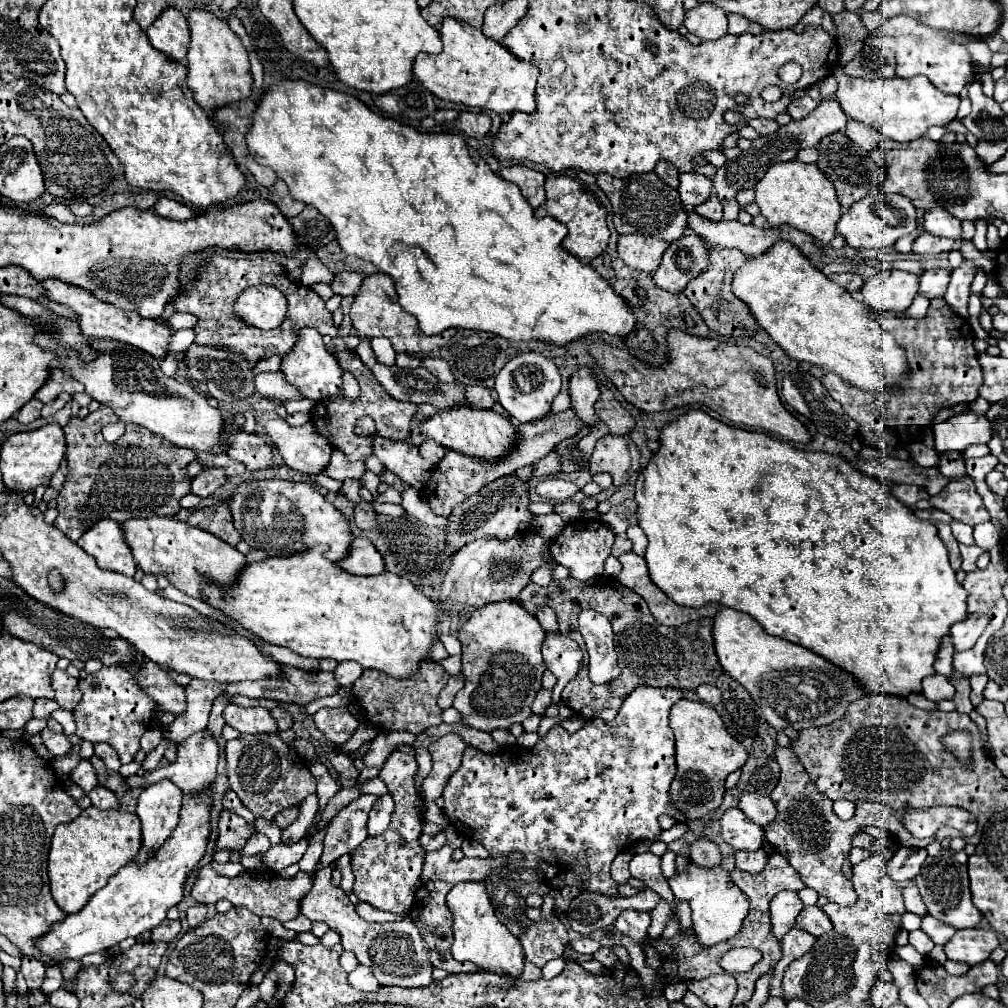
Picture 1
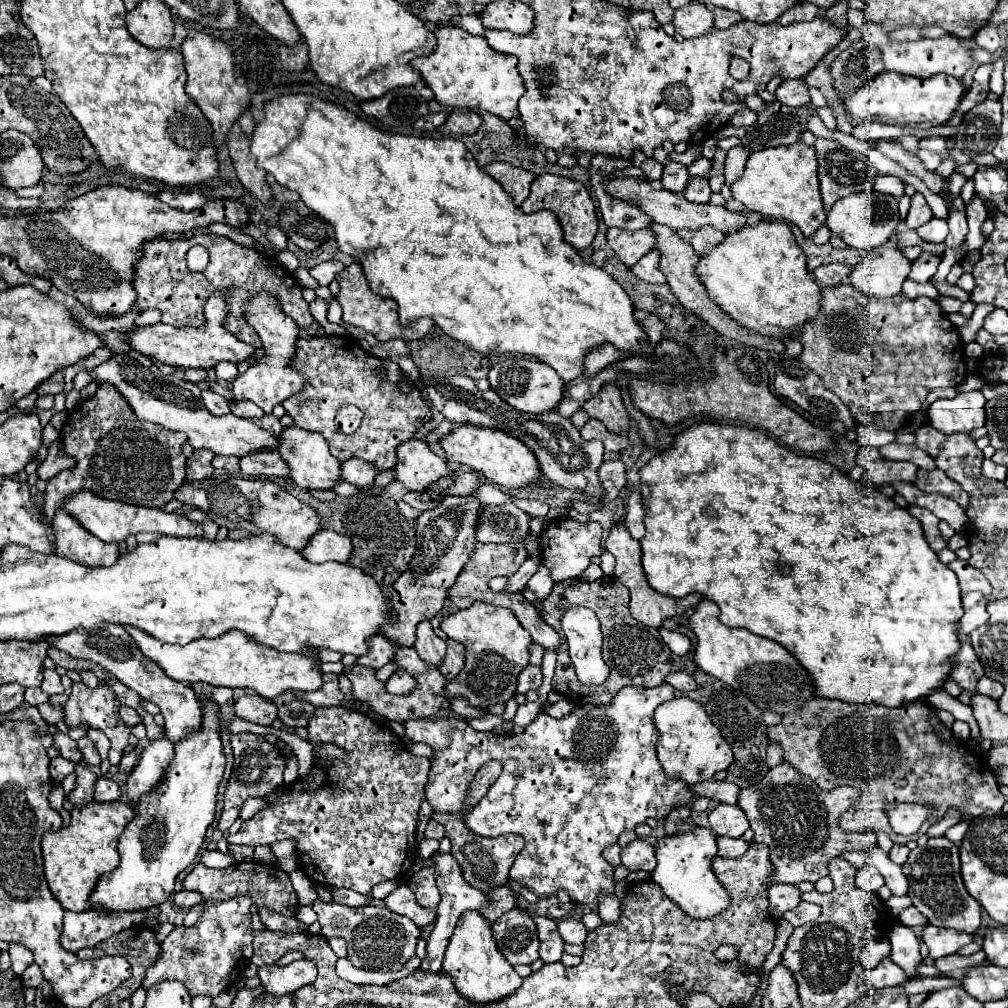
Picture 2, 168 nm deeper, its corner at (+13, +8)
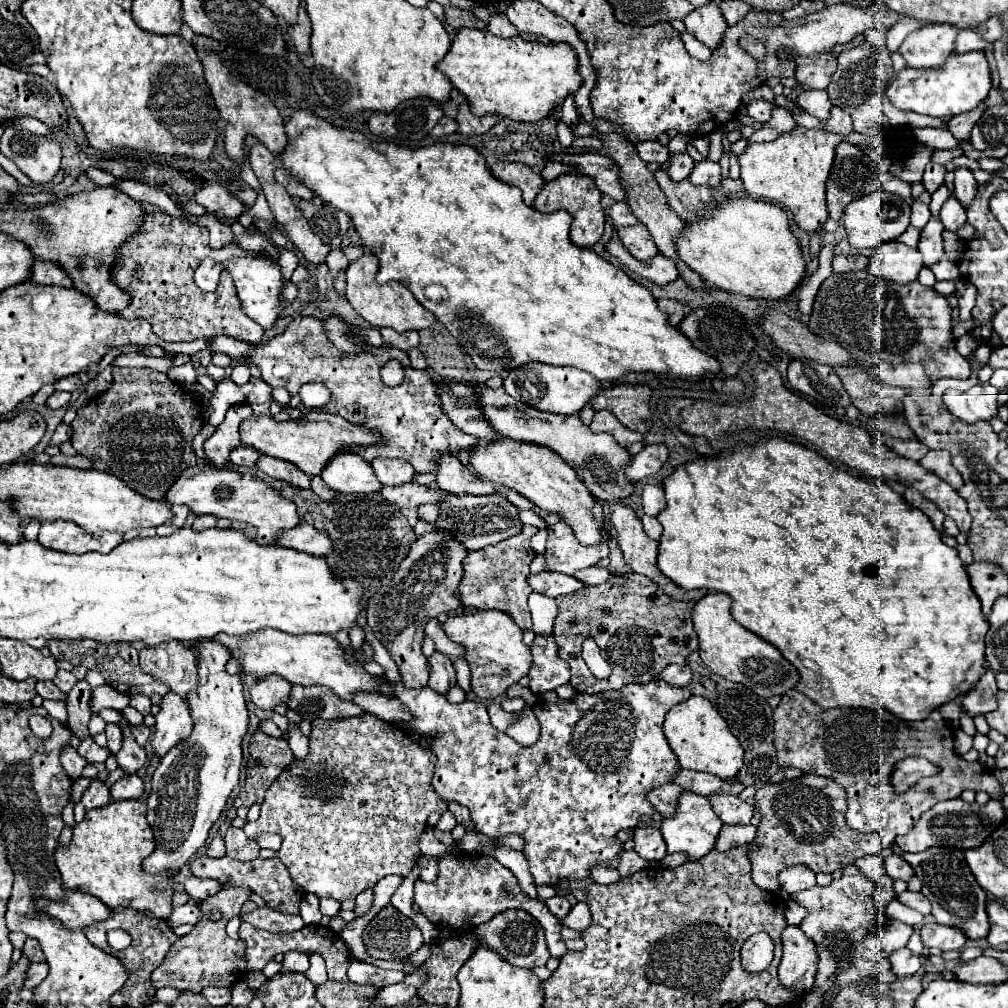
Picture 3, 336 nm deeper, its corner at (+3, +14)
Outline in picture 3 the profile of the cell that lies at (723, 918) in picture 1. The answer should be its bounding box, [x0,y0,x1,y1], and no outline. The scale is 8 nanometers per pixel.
[660,791,722,863]

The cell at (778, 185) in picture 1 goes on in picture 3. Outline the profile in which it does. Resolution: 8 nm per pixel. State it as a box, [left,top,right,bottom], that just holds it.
[738,127,884,233]

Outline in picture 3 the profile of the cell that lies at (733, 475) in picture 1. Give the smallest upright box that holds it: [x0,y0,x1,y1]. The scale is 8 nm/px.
[658,437,988,721]

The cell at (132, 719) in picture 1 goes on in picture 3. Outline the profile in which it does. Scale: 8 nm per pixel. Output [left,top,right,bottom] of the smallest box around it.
[116,715,146,773]

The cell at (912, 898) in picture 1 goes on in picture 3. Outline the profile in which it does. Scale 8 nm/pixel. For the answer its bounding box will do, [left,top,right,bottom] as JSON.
[884,855,914,881]

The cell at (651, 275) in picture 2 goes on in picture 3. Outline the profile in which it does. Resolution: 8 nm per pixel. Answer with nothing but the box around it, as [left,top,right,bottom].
[608,233,678,285]

